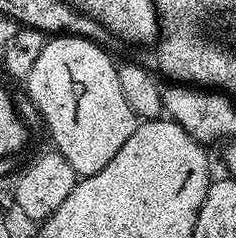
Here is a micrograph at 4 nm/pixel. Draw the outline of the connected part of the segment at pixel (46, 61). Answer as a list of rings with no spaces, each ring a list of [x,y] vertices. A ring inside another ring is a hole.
[[[50,37],[27,79],[29,98],[37,105],[37,110],[57,145],[54,146],[56,153],[62,154],[67,164],[71,164],[71,168],[75,168],[81,178],[103,172],[103,168],[115,160],[115,152],[127,144],[131,132],[135,132],[139,125],[137,115],[131,112],[131,104],[127,104],[127,96],[123,96],[123,88],[119,88],[117,66],[109,59],[105,49],[104,45],[90,42],[88,38]]]

